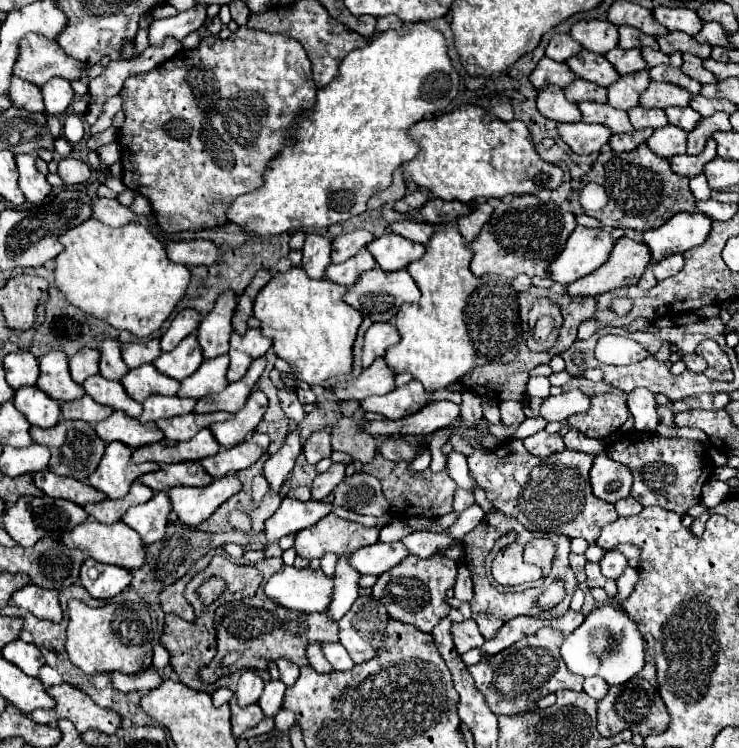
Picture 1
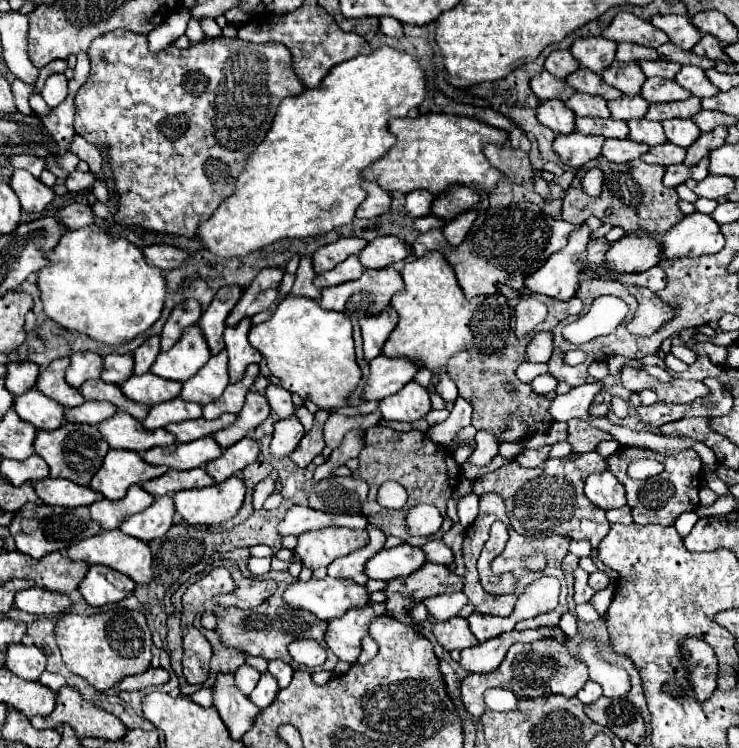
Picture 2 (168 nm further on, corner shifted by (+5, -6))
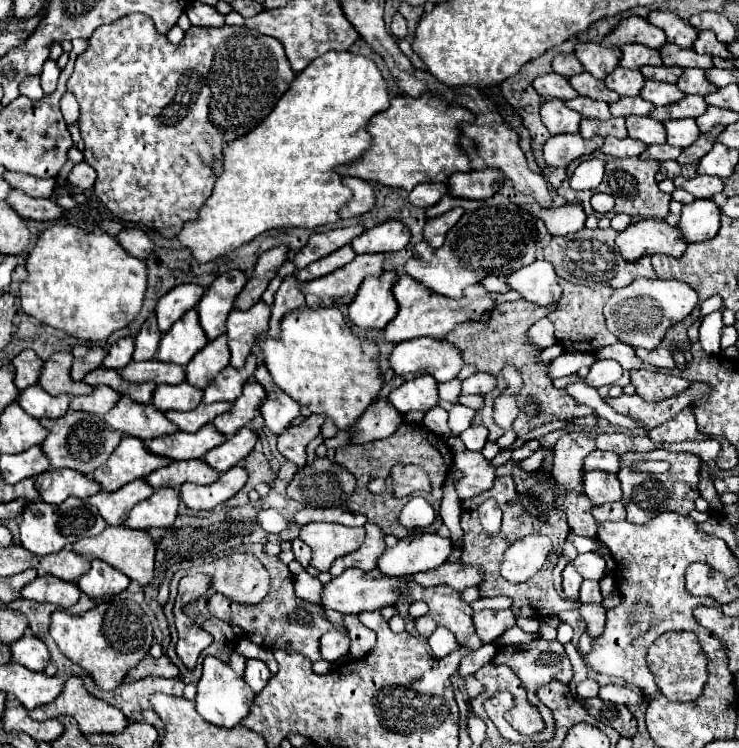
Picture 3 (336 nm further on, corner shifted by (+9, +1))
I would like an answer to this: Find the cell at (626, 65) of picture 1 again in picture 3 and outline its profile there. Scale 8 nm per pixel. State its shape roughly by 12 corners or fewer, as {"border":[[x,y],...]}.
{"border":[[617,69],[605,83],[619,95],[639,95],[645,77],[639,69]]}

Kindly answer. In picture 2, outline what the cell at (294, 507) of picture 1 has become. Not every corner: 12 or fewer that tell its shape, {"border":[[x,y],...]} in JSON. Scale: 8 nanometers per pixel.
{"border":[[309,506],[289,508],[279,534],[345,526],[365,530],[365,516],[325,514]]}

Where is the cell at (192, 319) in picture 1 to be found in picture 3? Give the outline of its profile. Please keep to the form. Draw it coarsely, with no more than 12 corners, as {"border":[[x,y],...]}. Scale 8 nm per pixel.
{"border":[[177,285],[157,303],[159,329],[167,329],[203,297],[199,285]]}

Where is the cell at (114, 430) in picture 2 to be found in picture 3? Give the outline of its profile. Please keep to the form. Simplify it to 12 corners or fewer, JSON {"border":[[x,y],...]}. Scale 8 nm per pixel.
{"border":[[121,397],[105,423],[141,441],[177,431],[153,405]]}

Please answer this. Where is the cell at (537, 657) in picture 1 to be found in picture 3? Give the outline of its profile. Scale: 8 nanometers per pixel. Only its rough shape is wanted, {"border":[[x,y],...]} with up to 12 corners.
{"border":[[559,641],[507,645],[493,665],[507,665],[529,701],[553,679],[569,683],[573,669]]}

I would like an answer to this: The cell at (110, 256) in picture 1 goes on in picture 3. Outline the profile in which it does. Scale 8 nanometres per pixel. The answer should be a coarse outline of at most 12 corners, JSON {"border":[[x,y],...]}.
{"border":[[55,223],[27,257],[23,311],[105,341],[141,311],[147,267]]}

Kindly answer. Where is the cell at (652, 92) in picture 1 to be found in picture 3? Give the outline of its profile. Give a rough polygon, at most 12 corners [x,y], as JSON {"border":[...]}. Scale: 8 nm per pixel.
{"border":[[701,95],[651,109],[657,121],[699,117],[707,103]]}

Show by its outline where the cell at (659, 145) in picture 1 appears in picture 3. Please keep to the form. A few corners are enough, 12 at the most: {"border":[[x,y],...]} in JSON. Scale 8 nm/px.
{"border":[[667,143],[649,145],[639,157],[641,159],[677,159],[681,147]]}

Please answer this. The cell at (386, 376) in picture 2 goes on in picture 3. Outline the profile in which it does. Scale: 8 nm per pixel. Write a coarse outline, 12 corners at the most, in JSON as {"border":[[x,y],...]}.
{"border":[[403,341],[389,367],[403,381],[427,373],[443,383],[463,361],[447,341]]}

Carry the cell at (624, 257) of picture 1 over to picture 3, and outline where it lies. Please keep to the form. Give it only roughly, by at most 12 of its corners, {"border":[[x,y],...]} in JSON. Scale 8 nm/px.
{"border":[[653,219],[617,235],[631,263],[655,253],[679,257],[687,247],[677,227]]}

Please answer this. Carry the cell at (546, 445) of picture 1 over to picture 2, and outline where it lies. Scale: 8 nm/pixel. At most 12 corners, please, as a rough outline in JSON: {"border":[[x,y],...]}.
{"border":[[551,446],[525,450],[517,458],[521,466],[535,468],[547,460]]}

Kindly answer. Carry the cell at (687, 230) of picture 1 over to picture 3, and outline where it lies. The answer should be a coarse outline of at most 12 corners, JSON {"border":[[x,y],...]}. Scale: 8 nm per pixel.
{"border":[[711,199],[683,205],[677,227],[687,243],[719,233]]}

